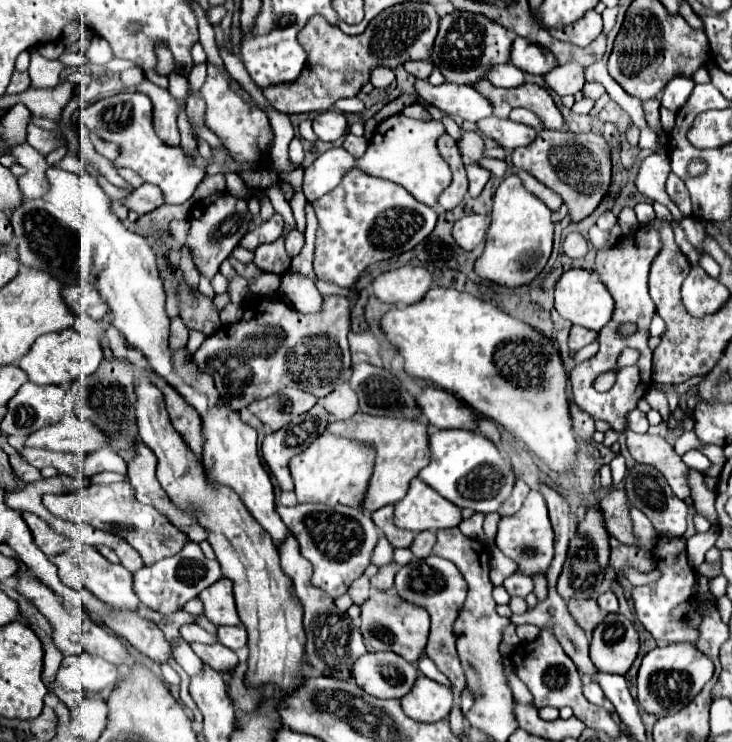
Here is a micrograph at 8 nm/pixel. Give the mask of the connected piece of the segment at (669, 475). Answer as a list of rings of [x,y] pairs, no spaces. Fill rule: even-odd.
[[[626,431],[626,445],[628,447],[650,447],[650,459],[656,469],[668,479],[670,487],[684,489],[684,499],[692,495],[688,485],[688,465],[680,459],[680,455],[674,451],[674,447],[668,447],[668,441],[660,435],[650,433],[634,433]]]

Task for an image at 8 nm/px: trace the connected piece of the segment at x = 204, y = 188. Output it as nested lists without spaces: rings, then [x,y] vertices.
[[[214,173],[214,175],[204,175],[204,179],[198,183],[194,195],[190,197],[190,201],[194,199],[202,199],[202,197],[208,197],[216,191],[226,191],[226,181],[224,181],[224,175],[222,173]]]

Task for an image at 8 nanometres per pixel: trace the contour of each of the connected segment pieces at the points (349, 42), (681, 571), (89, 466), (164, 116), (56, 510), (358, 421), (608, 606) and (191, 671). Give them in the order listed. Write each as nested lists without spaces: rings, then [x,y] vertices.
[[[412,1],[412,3],[398,3],[396,7],[388,7],[388,11],[382,11],[380,15],[376,15],[376,19],[372,19],[372,23],[368,23],[366,31],[354,37],[344,35],[338,27],[328,25],[326,19],[322,17],[312,17],[308,21],[308,25],[300,31],[298,41],[302,43],[302,47],[308,53],[308,63],[302,71],[302,75],[288,85],[272,85],[268,87],[268,91],[264,91],[264,97],[268,99],[268,103],[286,115],[292,113],[310,113],[310,111],[328,111],[338,99],[342,97],[356,97],[358,91],[362,89],[364,83],[370,81],[370,73],[374,67],[398,67],[406,61],[416,61],[416,59],[430,59],[432,47],[434,47],[434,39],[438,33],[438,23],[440,23],[440,15],[436,13],[436,9],[430,3],[420,3],[420,1]]]
[[[660,537],[656,541],[656,567],[662,569],[662,577],[656,583],[644,585],[644,587],[636,587],[632,593],[634,599],[634,609],[636,615],[640,619],[640,623],[654,635],[654,639],[664,639],[668,643],[676,643],[676,641],[688,641],[694,643],[698,637],[698,629],[686,627],[682,621],[674,621],[670,617],[670,611],[678,605],[684,603],[692,597],[694,593],[694,571],[688,567],[688,559],[686,559],[686,541],[682,537]]]
[[[104,447],[104,449],[96,451],[94,455],[90,455],[84,461],[82,467],[88,475],[96,475],[96,473],[102,473],[102,471],[116,471],[116,473],[122,473],[122,475],[128,473],[128,469],[126,469],[128,465],[122,461],[122,457],[116,451],[108,449],[108,447]]]
[[[148,79],[138,83],[136,89],[140,93],[148,95],[152,105],[154,105],[154,131],[156,131],[156,135],[166,145],[172,145],[172,147],[180,145],[180,133],[178,133],[178,125],[176,125],[178,103],[170,97],[168,89],[162,89]]]
[[[128,481],[112,483],[112,485],[90,483],[74,493],[44,495],[42,503],[52,515],[56,515],[60,519],[66,519],[72,523],[88,523],[100,531],[126,539],[140,553],[144,565],[152,565],[158,559],[176,555],[188,541],[188,537],[182,535],[162,513],[158,513],[150,505],[138,503],[132,495],[132,487]]]
[[[356,413],[344,421],[332,421],[328,431],[338,437],[354,439],[364,445],[370,445],[376,453],[374,459],[374,475],[368,483],[368,495],[364,497],[364,511],[376,511],[384,505],[394,505],[404,499],[410,479],[418,475],[430,463],[430,449],[428,449],[428,427],[418,421],[408,419],[394,419],[394,417],[372,417],[366,413]]]
[[[612,591],[602,593],[596,601],[598,601],[600,609],[606,611],[606,613],[616,613],[616,611],[618,611],[618,599],[616,599],[616,595],[614,595]]]
[[[174,639],[172,641],[172,653],[176,663],[188,673],[188,675],[198,675],[202,671],[202,661],[196,657],[192,647],[184,639]]]

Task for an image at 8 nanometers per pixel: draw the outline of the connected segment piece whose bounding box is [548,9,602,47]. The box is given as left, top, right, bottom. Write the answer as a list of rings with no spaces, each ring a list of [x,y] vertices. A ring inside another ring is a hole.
[[[592,9],[582,19],[578,19],[574,25],[568,25],[568,27],[562,27],[556,31],[548,31],[548,33],[554,39],[586,47],[588,43],[592,43],[602,33],[602,17]]]

